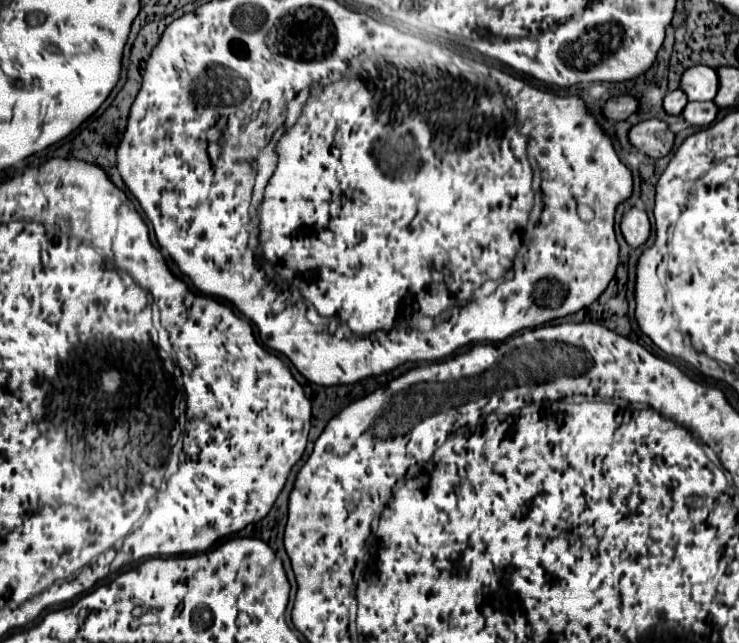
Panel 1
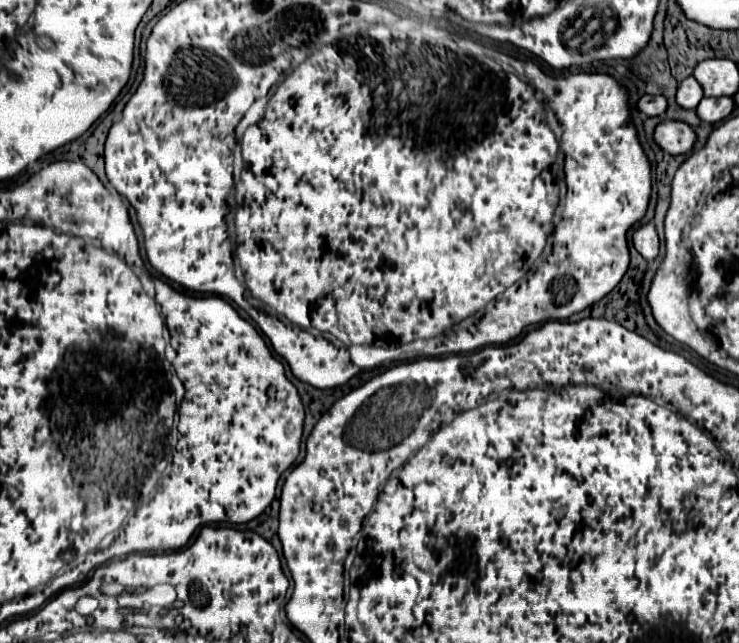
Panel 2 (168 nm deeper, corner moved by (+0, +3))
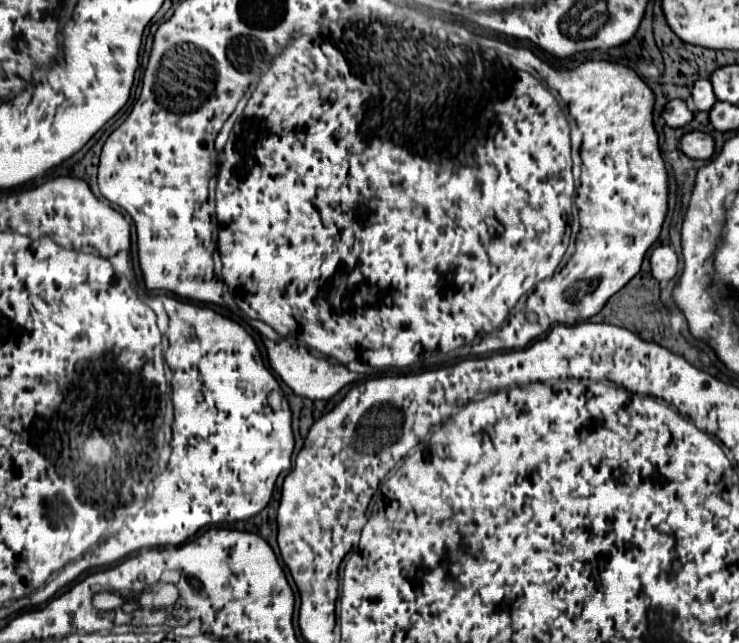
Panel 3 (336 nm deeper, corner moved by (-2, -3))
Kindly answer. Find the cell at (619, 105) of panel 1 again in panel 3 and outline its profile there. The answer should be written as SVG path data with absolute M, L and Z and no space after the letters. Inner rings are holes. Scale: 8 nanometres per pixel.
M673 99L663 109L663 119L669 127L685 127L693 121L693 111L687 107L683 99Z

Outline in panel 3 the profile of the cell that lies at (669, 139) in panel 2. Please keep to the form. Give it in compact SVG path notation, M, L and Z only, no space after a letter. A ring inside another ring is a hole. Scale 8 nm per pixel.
M689 131L681 139L681 149L691 159L707 161L707 159L711 159L711 155L715 151L715 139L703 131Z

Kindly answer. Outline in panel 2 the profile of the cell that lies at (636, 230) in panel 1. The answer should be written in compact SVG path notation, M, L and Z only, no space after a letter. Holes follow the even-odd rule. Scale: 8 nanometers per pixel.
M645 223L645 225L637 227L633 233L633 245L647 261L653 261L659 253L659 237L657 237L655 225Z

